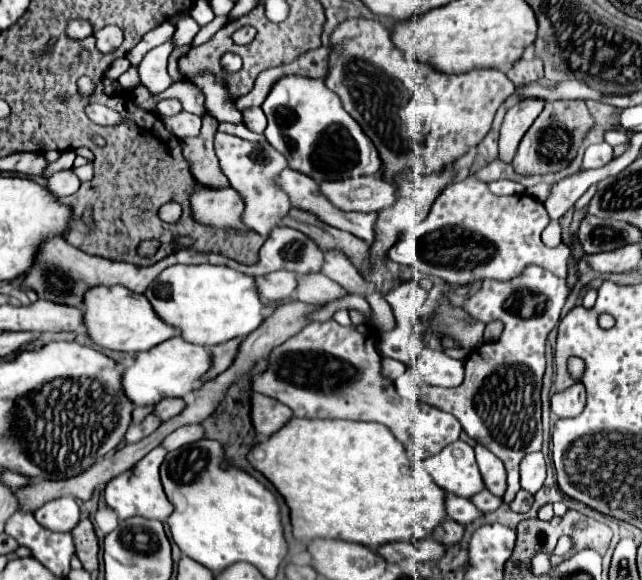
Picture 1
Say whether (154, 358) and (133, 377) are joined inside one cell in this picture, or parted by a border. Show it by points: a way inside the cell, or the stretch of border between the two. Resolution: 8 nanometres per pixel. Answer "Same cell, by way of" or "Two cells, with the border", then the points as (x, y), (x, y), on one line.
Same cell, by way of (148, 373)

